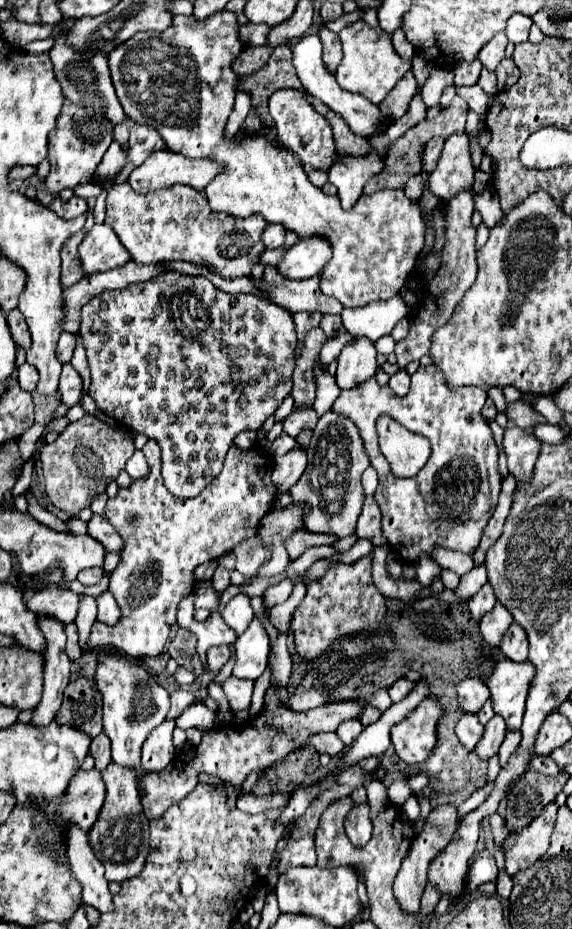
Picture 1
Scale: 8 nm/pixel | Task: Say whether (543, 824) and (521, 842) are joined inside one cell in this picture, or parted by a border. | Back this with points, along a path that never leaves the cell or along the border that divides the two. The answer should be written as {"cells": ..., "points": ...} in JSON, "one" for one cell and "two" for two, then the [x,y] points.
{"cells":"one","points":[[533,833]]}

